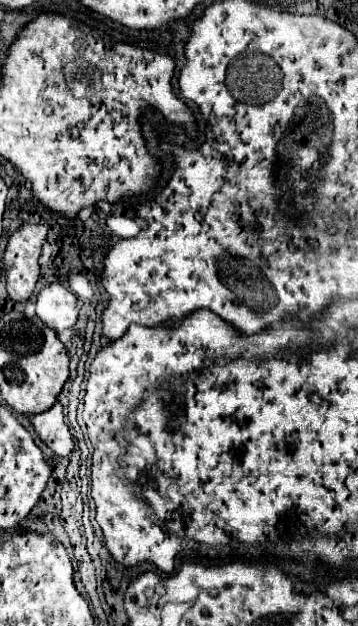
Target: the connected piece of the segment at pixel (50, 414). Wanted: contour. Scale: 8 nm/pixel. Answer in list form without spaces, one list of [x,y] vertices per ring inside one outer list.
[[[56,401],[48,411],[36,413],[30,417],[34,431],[38,437],[60,457],[68,457],[70,451],[74,449],[74,439],[70,435],[68,425],[64,423],[62,415],[62,405]]]

